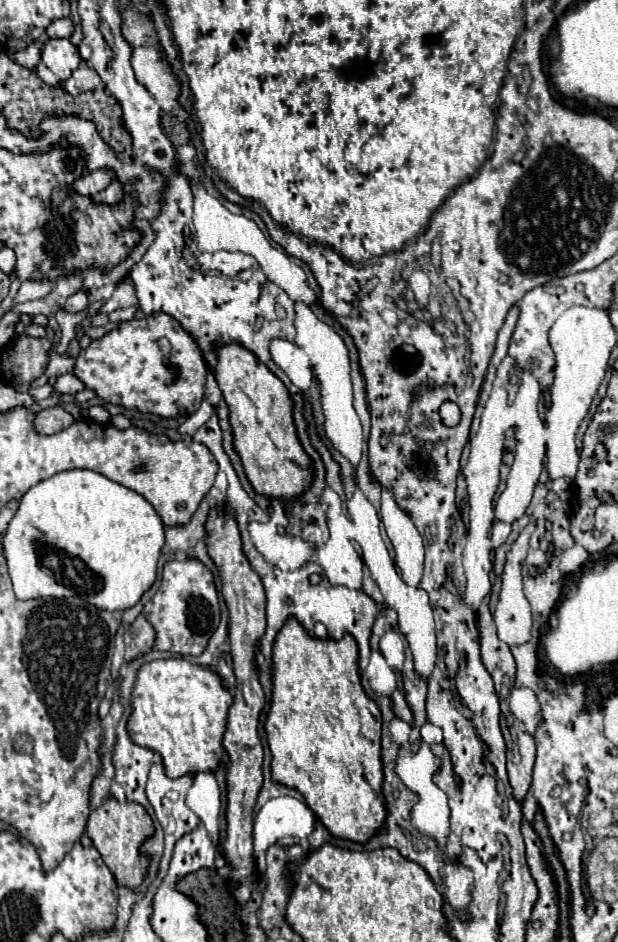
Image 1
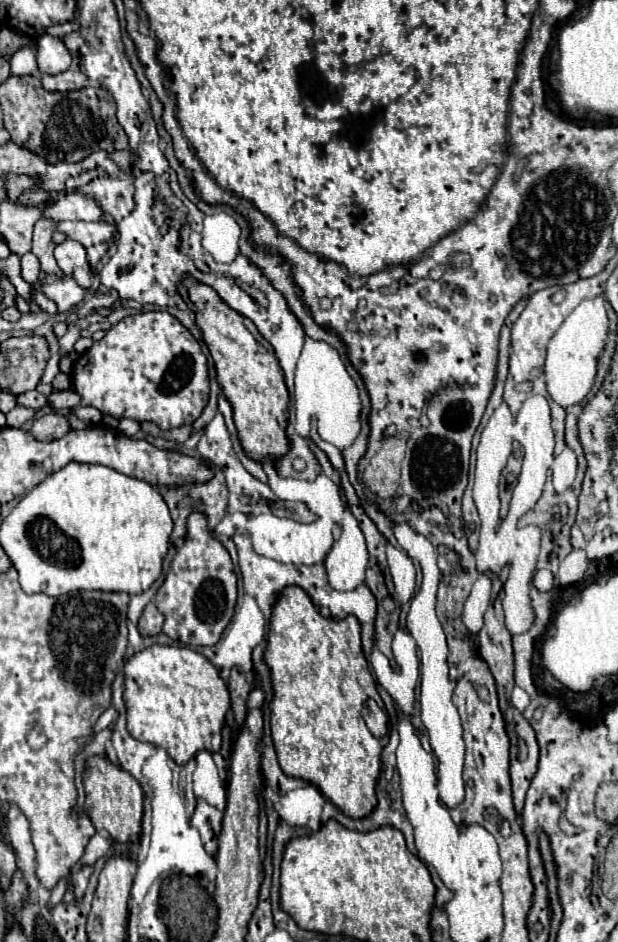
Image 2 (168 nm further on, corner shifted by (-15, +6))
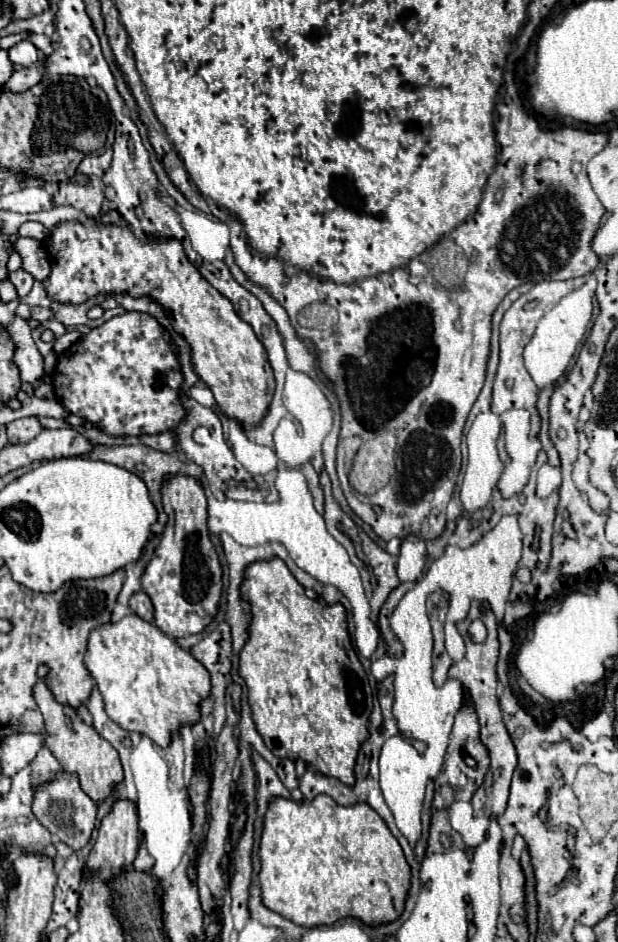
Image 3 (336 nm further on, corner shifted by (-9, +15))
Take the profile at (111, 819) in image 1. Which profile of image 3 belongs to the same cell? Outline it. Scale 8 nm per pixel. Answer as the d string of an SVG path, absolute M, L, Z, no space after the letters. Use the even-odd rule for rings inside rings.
M39 665L37 675L39 675L39 681L33 687L33 697L35 697L35 701L43 713L43 719L45 719L45 731L43 731L45 733L45 741L43 741L45 747L55 755L55 759L61 763L63 771L79 775L81 789L93 801L101 801L101 799L109 797L113 785L117 785L123 779L119 753L93 727L85 725L73 707L63 705L55 699L55 695L47 687L49 669L45 665Z

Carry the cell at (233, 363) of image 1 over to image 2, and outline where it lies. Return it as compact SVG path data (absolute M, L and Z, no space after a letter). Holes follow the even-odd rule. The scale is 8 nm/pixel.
M185 278L187 296L195 306L197 326L203 332L211 356L217 368L217 380L225 398L233 406L233 420L239 432L245 454L257 462L265 458L279 460L289 452L287 436L287 408L289 392L285 386L285 374L275 358L273 346L259 334L255 324L231 310L217 294L205 284Z

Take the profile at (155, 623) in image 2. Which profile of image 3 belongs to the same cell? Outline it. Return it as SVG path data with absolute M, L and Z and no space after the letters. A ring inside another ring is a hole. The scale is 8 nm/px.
M143 591L135 593L135 595L129 599L129 607L131 607L131 611L133 611L135 615L139 615L141 619L153 621L153 605L151 605L151 599L149 599Z

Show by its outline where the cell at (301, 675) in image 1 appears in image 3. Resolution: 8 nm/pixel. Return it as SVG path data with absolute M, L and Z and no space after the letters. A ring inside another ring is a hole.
M279 557L255 561L245 569L241 583L241 599L251 607L249 639L239 653L239 675L247 683L249 705L257 733L277 757L303 759L311 769L337 777L345 785L353 785L353 765L361 741L369 737L369 713L373 695L359 657L351 645L347 631L347 615L341 603L327 605L309 599L299 581L291 575Z

